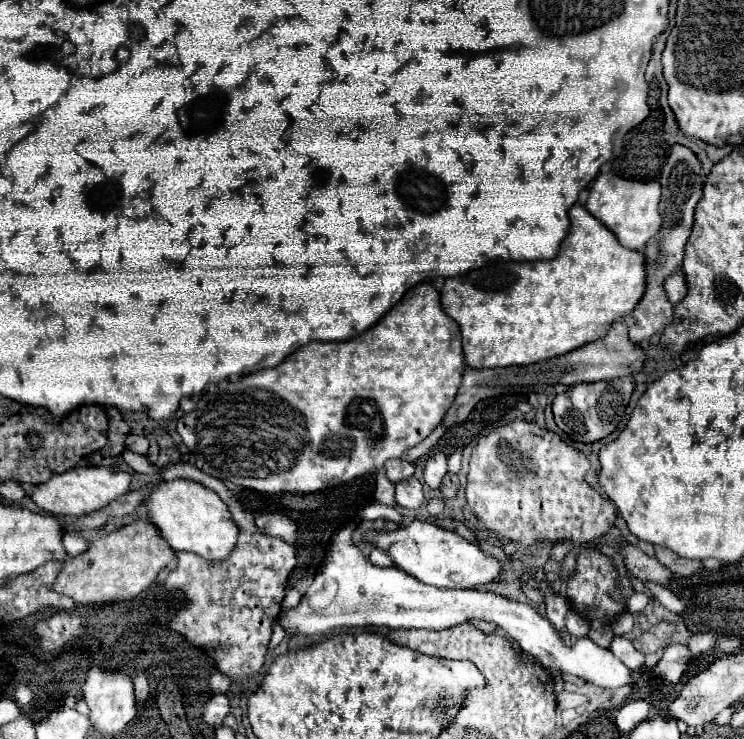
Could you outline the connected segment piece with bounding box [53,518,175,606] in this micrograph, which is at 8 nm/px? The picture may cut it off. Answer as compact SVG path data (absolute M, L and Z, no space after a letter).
M141 518L129 526L97 538L91 542L89 550L75 558L69 558L61 568L53 590L73 598L75 604L81 606L131 600L145 592L155 582L159 570L165 568L173 558L175 552L159 536L157 528L147 518Z

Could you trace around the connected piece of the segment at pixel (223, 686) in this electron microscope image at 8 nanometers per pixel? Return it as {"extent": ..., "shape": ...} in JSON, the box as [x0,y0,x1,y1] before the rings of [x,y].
{"extent":[209,670,231,694],"shape":[[[213,670],[211,678],[209,678],[209,686],[211,686],[213,694],[225,694],[229,690],[229,686],[231,686],[231,680],[223,672]]]}

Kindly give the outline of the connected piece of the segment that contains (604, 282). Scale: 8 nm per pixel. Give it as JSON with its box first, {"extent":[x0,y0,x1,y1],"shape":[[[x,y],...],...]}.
{"extent":[441,204,645,370],"shape":[[[575,204],[571,210],[569,210],[569,220],[571,220],[571,226],[569,226],[569,232],[563,240],[563,244],[559,246],[559,254],[553,258],[553,260],[537,260],[537,262],[497,262],[493,264],[491,268],[479,268],[475,272],[475,276],[471,276],[469,280],[465,278],[447,278],[445,280],[445,286],[441,290],[441,308],[447,316],[451,316],[457,324],[459,324],[459,330],[461,330],[461,336],[463,336],[463,354],[465,354],[465,364],[473,370],[483,370],[483,368],[499,368],[499,366],[519,366],[519,364],[533,364],[533,362],[541,362],[541,360],[547,360],[547,358],[555,358],[559,354],[567,354],[591,340],[599,340],[603,338],[611,324],[623,316],[627,316],[635,306],[637,302],[641,300],[643,292],[645,292],[645,258],[643,254],[635,252],[635,250],[629,250],[629,248],[623,248],[619,242],[615,242],[615,236],[611,232],[607,232],[607,228],[603,228],[603,224],[593,218],[581,204]]]}

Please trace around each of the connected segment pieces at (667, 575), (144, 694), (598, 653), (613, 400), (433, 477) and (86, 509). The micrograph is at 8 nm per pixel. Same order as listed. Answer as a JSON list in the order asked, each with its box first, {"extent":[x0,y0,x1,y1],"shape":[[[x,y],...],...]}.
[{"extent":[621,544,671,586],"shape":[[[623,544],[621,546],[621,554],[623,554],[623,562],[627,566],[627,570],[643,580],[643,582],[657,582],[661,586],[667,586],[671,580],[671,572],[657,560],[647,556],[643,550],[639,550],[633,544]]]},{"extent":[133,674,149,702],"shape":[[[137,674],[133,678],[133,692],[137,702],[145,702],[149,698],[149,678],[145,674]]]},{"extent":[281,526,631,690],"shape":[[[345,526],[337,534],[333,534],[321,572],[315,576],[315,582],[311,584],[299,606],[287,610],[281,622],[287,628],[287,638],[291,638],[295,634],[327,634],[331,630],[349,626],[445,630],[473,618],[495,622],[513,640],[519,642],[525,654],[535,656],[545,668],[553,670],[559,680],[563,674],[571,674],[585,682],[611,690],[631,682],[631,670],[625,668],[621,660],[611,656],[609,650],[599,648],[589,638],[579,638],[575,644],[567,644],[561,634],[549,624],[549,620],[539,616],[539,612],[529,604],[513,602],[493,592],[435,588],[411,578],[407,572],[401,572],[395,566],[379,568],[371,564],[369,558],[363,556],[363,552],[357,548],[351,526]]]},{"extent":[553,376,635,444],"shape":[[[625,376],[625,378],[613,380],[613,382],[597,382],[595,388],[591,388],[591,392],[589,392],[589,406],[587,406],[587,410],[579,410],[573,404],[573,398],[569,396],[569,392],[557,394],[555,400],[553,400],[555,422],[575,442],[583,442],[583,444],[599,442],[599,440],[607,438],[617,428],[621,418],[625,416],[625,408],[629,404],[629,398],[631,398],[633,390],[635,390],[633,376]]]},{"extent":[423,454,447,488],"shape":[[[437,454],[427,462],[423,480],[429,488],[439,488],[445,474],[447,474],[447,458],[445,458],[445,454]]]},{"extent":[31,466,131,516],"shape":[[[77,466],[73,470],[67,470],[65,474],[55,474],[51,480],[39,484],[31,492],[31,500],[41,510],[55,516],[85,516],[105,508],[109,502],[129,492],[129,486],[131,486],[129,472],[115,470],[109,466]]]}]

